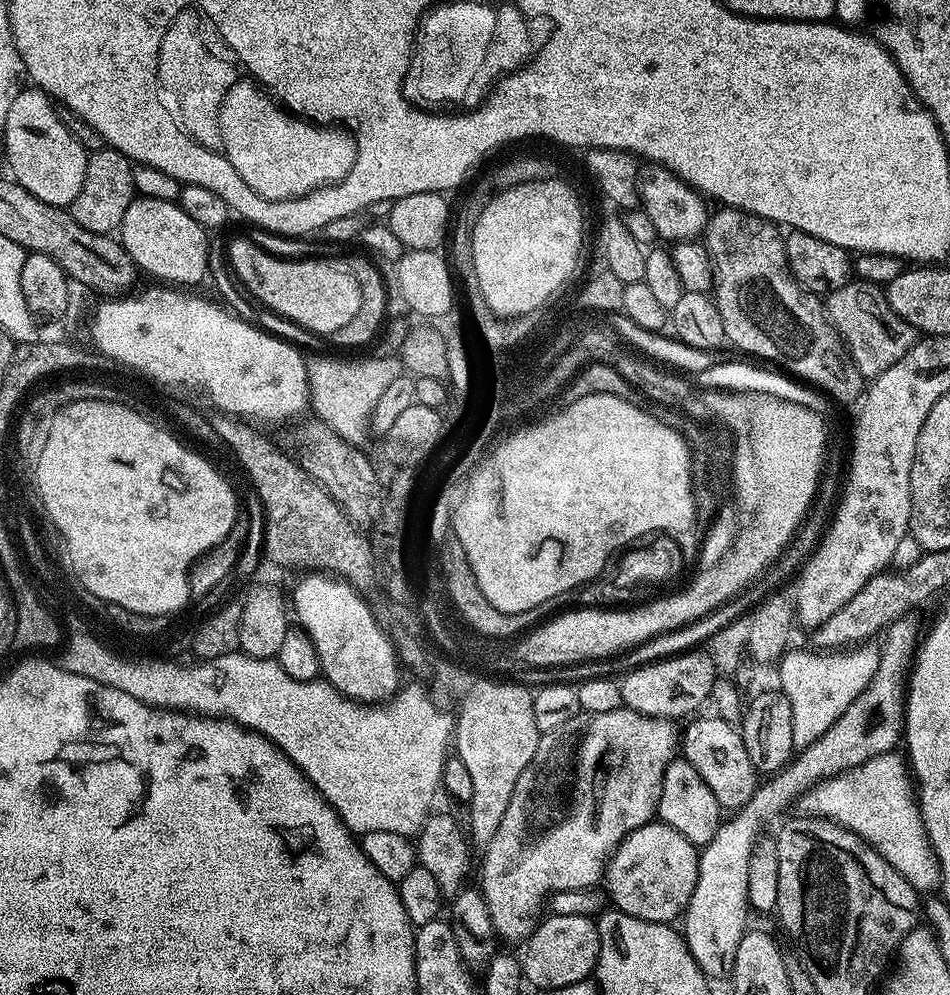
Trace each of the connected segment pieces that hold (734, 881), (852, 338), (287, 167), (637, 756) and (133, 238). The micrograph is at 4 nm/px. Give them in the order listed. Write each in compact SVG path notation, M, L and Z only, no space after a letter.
M908 618L896 620L883 633L878 670L874 670L874 678L868 680L866 690L862 690L862 694L842 710L839 718L814 743L803 745L779 772L769 775L765 779L768 781L765 784L763 781L755 794L742 807L735 809L733 816L736 817L725 819L712 841L703 845L698 882L682 917L682 935L705 976L727 977L731 973L738 954L738 942L742 942L749 927L746 874L750 874L750 856L761 839L760 831L779 812L791 809L802 793L815 788L821 780L828 780L854 766L862 766L870 762L870 758L893 751L897 747L895 744L901 743L906 706L904 689L916 648L916 628L910 621Z
M849 279L838 290L827 293L826 311L828 321L836 327L849 356L856 363L856 369L864 378L875 378L882 374L882 370L894 366L894 362L914 347L918 339L916 328L894 314L887 291L881 285L865 280Z
M238 80L227 92L219 110L221 151L242 180L270 201L295 200L344 180L357 160L355 136L336 126L318 127L295 118L253 81L245 81Z
M621 707L618 710L610 710L606 714L591 714L585 719L583 715L575 716L570 718L570 722L566 722L566 726L558 726L558 730L553 732L545 732L540 737L538 742L538 750L534 750L534 758L530 762L530 766L526 766L526 770L522 770L522 778L518 778L518 786L514 786L514 794L510 794L510 806L506 806L506 814L502 814L502 826L498 826L498 831L495 832L494 838L487 841L486 847L488 848L484 852L484 886L482 885L483 898L487 902L489 916L492 919L493 926L497 933L500 933L503 937L506 936L521 936L521 938L527 937L531 933L532 929L536 927L538 923L538 915L536 916L536 907L541 906L542 899L551 892L564 891L564 890L576 890L576 889L591 889L593 886L601 883L605 867L608 862L608 857L615 851L617 845L621 843L633 832L635 828L640 828L644 824L649 823L657 815L658 805L660 802L660 786L661 778L664 773L664 768L671 760L677 755L678 752L678 736L672 733L674 728L673 721L670 720L657 720L655 716L639 716L637 712L631 712L628 708Z
M137 195L135 200L130 202L126 214L122 218L118 229L118 239L130 254L133 265L152 276L158 276L159 281L169 282L174 286L196 286L203 276L207 277L210 272L208 266L208 236L209 233L186 210L182 210L179 203L170 200L159 200L158 198L146 198Z

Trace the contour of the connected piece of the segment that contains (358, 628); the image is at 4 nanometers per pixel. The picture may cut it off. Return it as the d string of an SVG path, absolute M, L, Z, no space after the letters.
M332 574L318 575L322 576L304 576L297 582L296 589L292 592L290 608L294 613L295 623L297 620L301 624L299 627L316 651L323 679L336 687L349 700L361 704L376 706L381 702L391 701L397 695L398 685L401 683L400 672L396 669L398 649L393 637L385 631L381 621L376 619L370 606L349 581Z

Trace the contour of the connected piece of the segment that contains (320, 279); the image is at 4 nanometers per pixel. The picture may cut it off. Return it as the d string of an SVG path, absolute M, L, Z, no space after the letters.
M254 239L236 240L228 248L228 260L231 271L235 279L245 288L248 287L258 299L264 303L263 307L269 312L275 312L309 331L319 334L321 337L331 337L333 332L337 332L354 314L358 314L358 302L360 301L360 291L358 282L352 276L351 271L344 272L335 263L327 259L305 258L305 259L281 259L276 255L267 252L256 244Z

